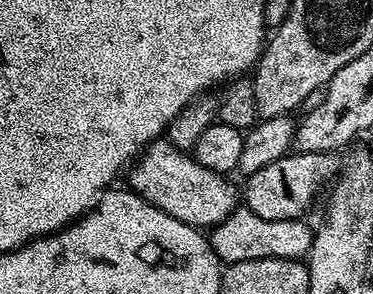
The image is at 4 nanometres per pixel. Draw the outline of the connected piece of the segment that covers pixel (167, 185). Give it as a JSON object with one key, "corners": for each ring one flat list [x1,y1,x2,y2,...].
{"corners":[[169,139,151,141,138,154,129,173,129,188,138,196,152,203,160,211,172,215,172,219,180,219,203,231,219,225,240,205,239,186,237,189,230,182,229,176,208,171,208,167,195,161,189,152,178,149]]}

